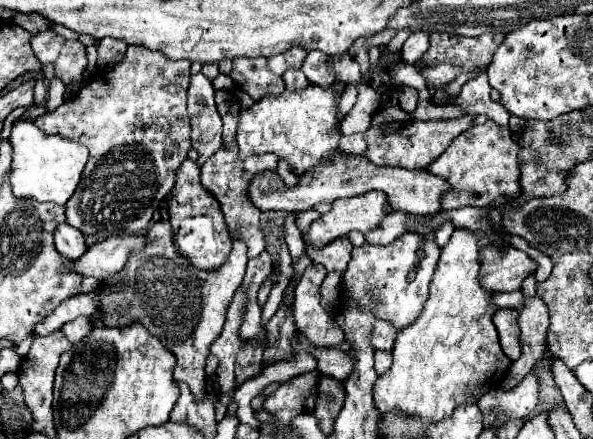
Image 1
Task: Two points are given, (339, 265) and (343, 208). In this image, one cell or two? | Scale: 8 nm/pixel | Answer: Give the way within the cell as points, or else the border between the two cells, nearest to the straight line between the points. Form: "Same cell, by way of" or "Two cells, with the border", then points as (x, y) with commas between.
Two cells, with the border (306, 243), (312, 244), (315, 248), (324, 248), (328, 243), (332, 243), (332, 241), (340, 237), (348, 236)

